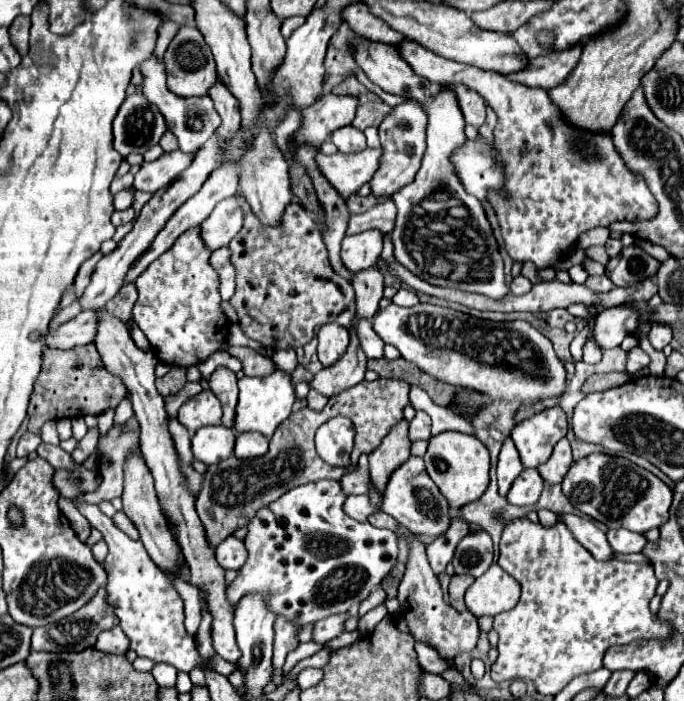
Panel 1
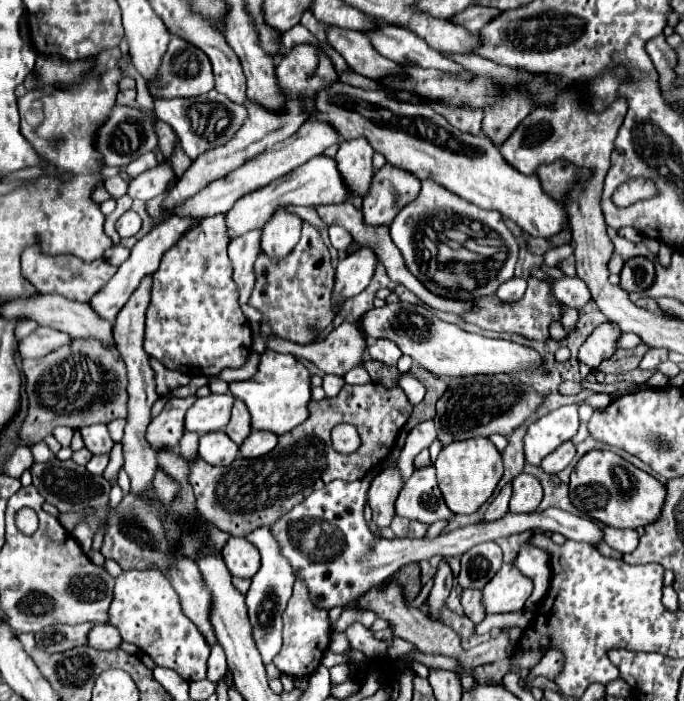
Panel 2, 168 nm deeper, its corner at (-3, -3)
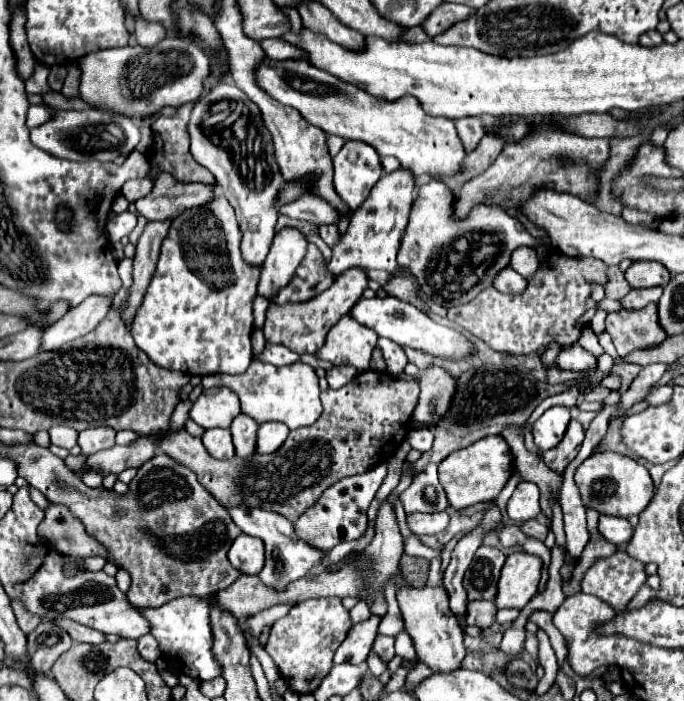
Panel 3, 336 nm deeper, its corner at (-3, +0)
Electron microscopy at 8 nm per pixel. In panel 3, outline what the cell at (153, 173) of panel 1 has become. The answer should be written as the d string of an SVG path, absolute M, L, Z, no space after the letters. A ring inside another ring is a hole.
M135 178L135 180L127 180L121 188L121 194L129 200L135 202L139 198L143 198L145 194L149 194L153 188L153 182L149 178Z

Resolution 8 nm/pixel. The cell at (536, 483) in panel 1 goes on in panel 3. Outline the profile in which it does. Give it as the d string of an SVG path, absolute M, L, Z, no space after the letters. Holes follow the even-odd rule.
M519 482L513 496L507 502L507 514L513 522L521 524L539 514L539 488L533 482Z

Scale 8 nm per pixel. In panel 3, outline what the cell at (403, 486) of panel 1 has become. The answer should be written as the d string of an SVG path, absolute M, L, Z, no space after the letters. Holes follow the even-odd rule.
M431 464L421 474L417 474L411 486L399 498L407 514L447 510L449 502L437 480L437 464Z

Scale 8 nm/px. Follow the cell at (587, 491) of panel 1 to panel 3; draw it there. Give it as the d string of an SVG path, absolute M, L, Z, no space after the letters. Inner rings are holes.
M597 452L591 454L575 472L575 482L581 492L581 500L585 506L595 508L599 514L611 514L611 516L631 516L641 514L649 500L653 498L653 480L649 476L649 470L635 462L629 456L617 454L617 452Z

